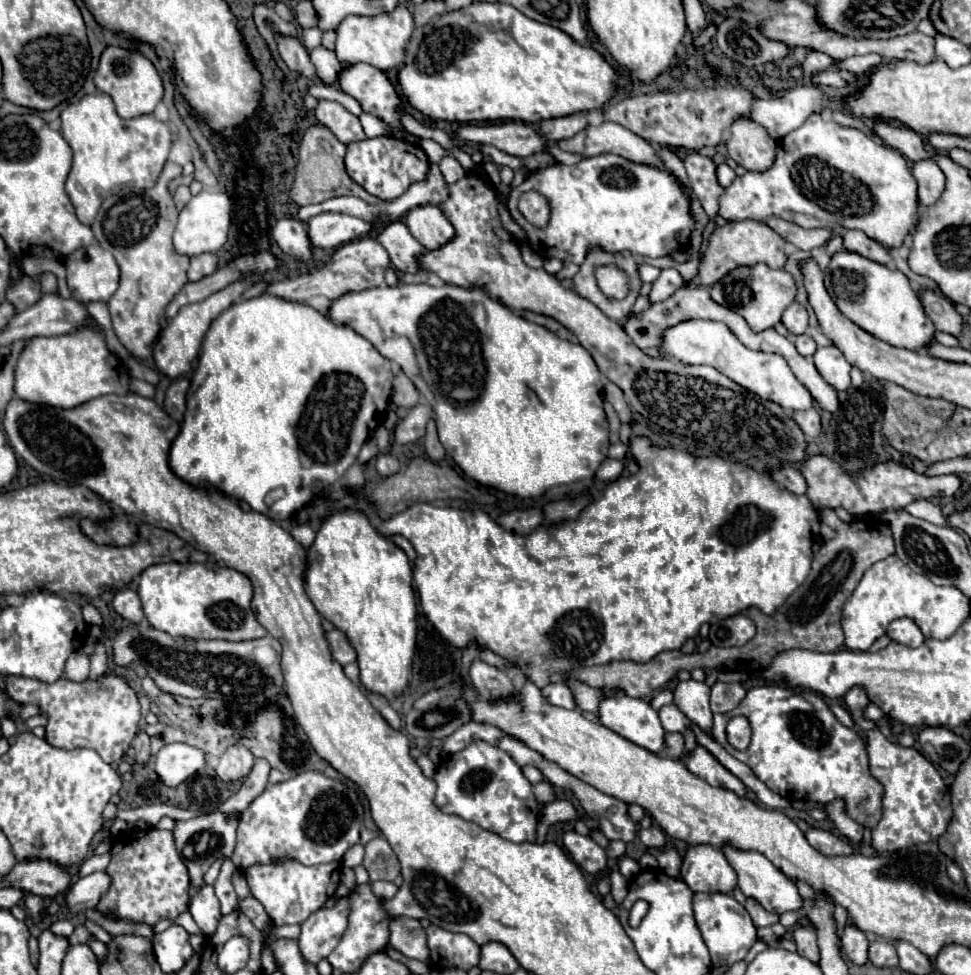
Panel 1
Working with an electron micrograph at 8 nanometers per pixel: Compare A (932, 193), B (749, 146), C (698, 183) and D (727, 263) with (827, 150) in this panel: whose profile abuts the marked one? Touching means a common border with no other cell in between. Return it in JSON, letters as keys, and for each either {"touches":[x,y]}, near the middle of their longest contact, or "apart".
{"A":{"touches":[916,186]},"B":{"touches":[769,166]},"C":{"touches":[719,200]},"D":{"touches":[746,219]}}

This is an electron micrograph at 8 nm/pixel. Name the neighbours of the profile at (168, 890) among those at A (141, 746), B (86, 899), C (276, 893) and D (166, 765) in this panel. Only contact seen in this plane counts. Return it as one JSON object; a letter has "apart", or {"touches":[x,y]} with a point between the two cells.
{"A":"apart","B":{"touches":[109,886]},"C":"apart","D":"apart"}

